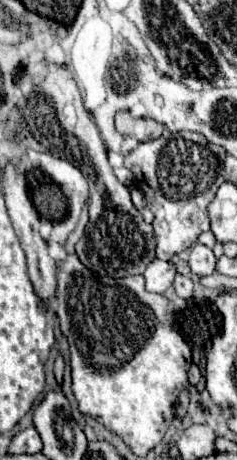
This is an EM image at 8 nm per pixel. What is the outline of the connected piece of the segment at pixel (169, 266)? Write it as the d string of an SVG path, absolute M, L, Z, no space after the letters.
M153 260L145 272L143 272L143 278L145 278L145 288L149 292L155 292L155 294L163 294L167 288L171 288L173 284L173 274L177 274L177 268L173 262L161 262L161 260Z

